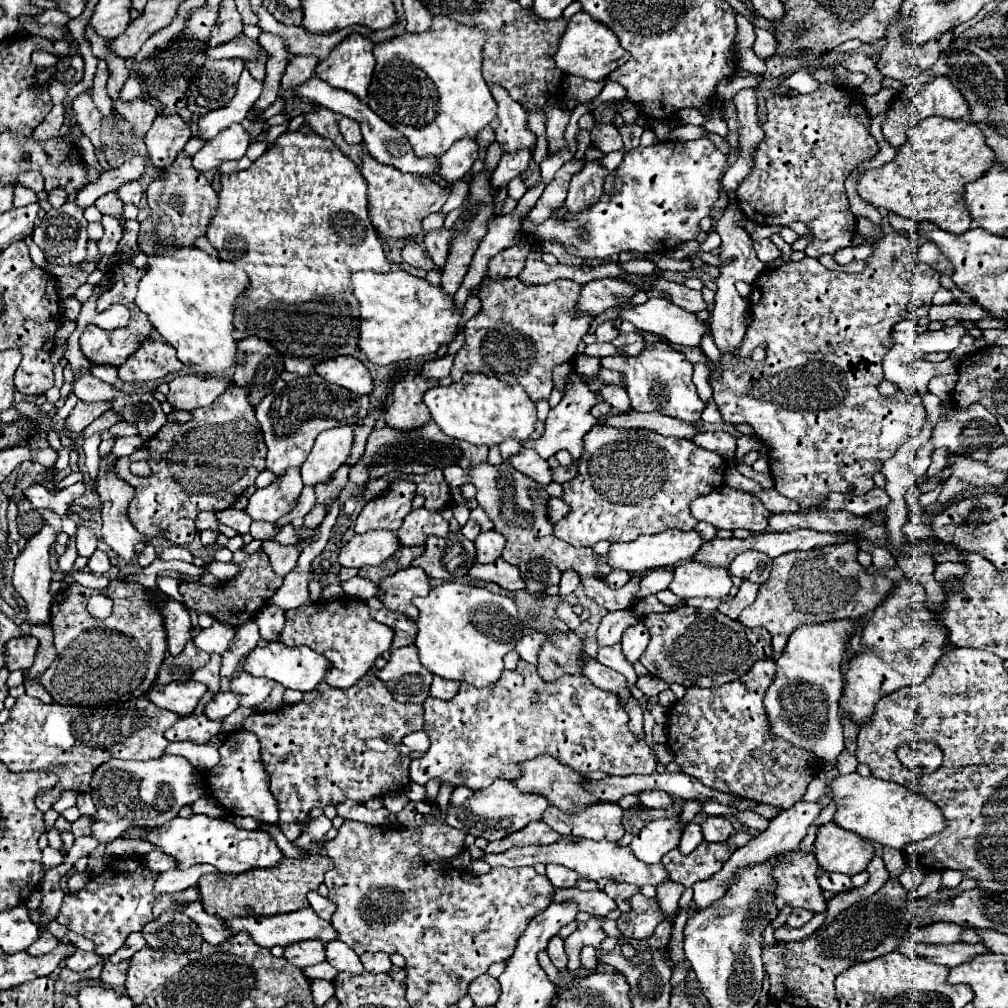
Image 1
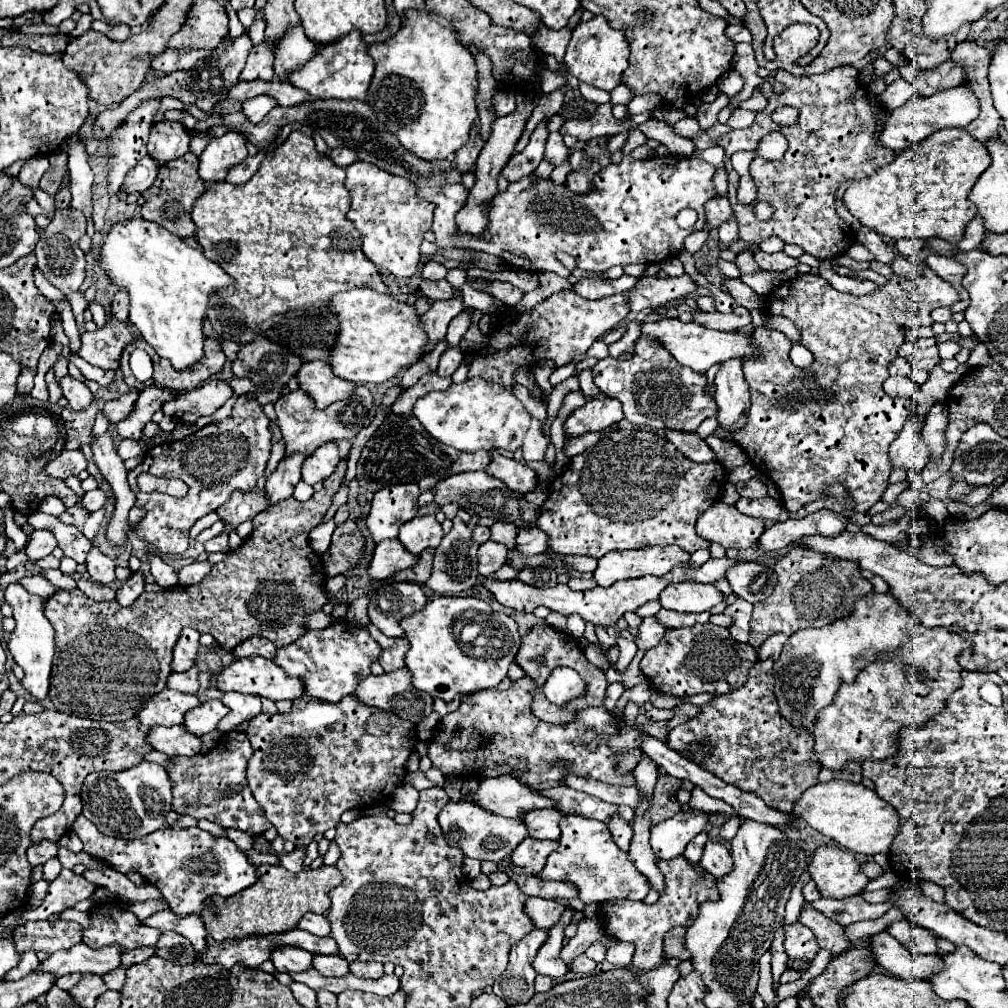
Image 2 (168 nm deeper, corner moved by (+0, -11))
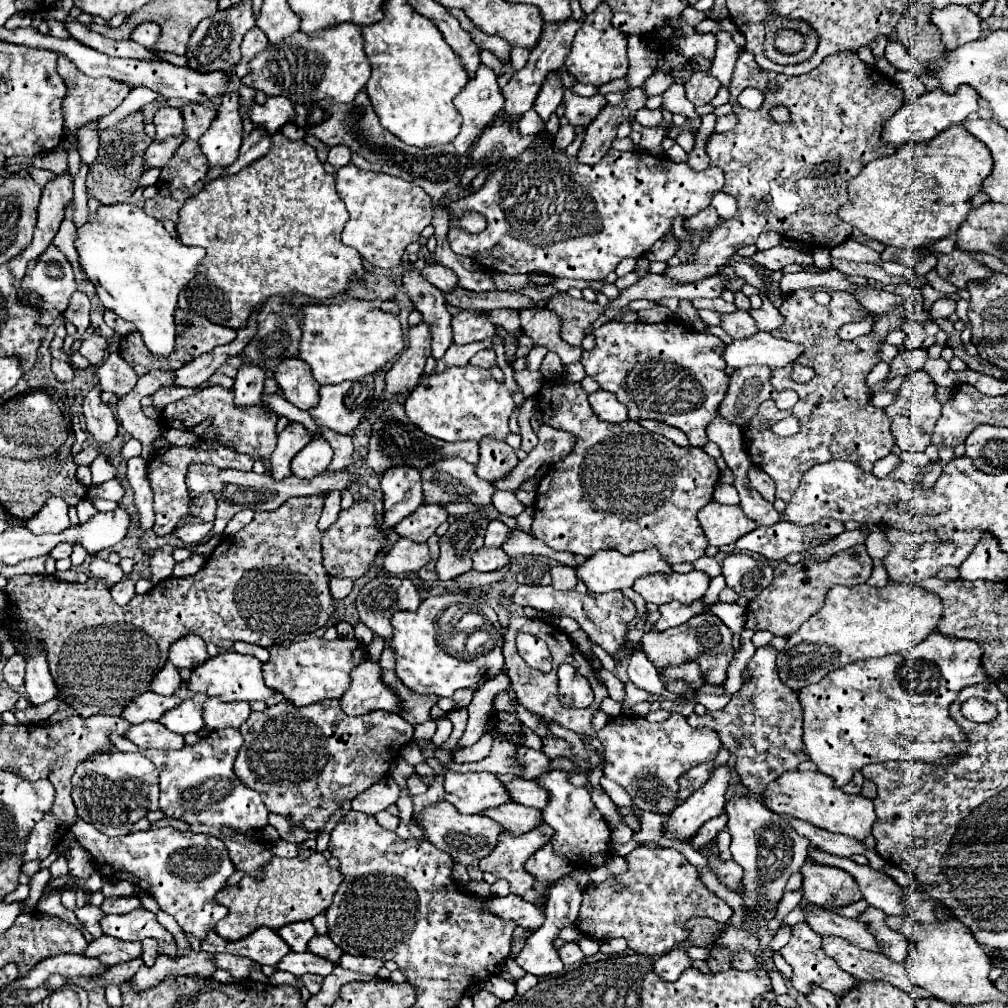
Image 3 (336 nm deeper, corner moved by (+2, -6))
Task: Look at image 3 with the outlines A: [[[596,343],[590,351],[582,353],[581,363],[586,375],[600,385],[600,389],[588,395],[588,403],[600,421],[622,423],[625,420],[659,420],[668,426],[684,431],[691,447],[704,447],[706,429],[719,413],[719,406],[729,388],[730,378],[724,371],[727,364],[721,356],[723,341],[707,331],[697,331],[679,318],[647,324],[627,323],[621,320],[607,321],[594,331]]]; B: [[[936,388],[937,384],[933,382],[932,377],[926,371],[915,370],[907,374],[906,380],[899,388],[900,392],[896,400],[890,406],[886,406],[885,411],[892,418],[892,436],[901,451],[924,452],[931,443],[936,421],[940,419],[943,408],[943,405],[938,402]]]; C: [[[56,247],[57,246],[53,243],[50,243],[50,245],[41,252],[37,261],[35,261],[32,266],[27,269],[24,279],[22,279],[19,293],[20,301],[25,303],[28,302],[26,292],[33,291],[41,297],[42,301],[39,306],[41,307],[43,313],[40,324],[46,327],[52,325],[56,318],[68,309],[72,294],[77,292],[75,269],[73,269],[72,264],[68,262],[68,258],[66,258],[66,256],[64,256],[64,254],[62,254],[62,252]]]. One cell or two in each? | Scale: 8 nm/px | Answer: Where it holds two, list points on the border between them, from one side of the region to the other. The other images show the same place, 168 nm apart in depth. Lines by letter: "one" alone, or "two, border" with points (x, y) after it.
A: two, border (600, 389), (609, 391), (627, 409), (629, 418)
B: one
C: one

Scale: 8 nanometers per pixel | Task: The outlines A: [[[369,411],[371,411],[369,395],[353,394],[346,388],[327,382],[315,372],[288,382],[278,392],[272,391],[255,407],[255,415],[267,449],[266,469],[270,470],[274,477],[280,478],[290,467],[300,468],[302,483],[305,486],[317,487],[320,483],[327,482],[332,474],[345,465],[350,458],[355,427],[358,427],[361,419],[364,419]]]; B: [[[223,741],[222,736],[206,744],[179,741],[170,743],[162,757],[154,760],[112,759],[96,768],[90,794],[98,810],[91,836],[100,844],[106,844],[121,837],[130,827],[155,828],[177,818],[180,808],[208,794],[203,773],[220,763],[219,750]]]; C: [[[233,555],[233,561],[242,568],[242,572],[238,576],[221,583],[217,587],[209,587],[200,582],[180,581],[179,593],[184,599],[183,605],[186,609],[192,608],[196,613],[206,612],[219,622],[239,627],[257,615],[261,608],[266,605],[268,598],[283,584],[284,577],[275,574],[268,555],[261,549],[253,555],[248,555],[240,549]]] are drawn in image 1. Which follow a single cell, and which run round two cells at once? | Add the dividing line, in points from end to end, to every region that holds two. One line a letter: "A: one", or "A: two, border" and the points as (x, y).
A: two, border (358, 424), (353, 423), (325, 429), (313, 441), (311, 449), (300, 468)
B: two, border (164, 753), (181, 755), (203, 772)
C: one

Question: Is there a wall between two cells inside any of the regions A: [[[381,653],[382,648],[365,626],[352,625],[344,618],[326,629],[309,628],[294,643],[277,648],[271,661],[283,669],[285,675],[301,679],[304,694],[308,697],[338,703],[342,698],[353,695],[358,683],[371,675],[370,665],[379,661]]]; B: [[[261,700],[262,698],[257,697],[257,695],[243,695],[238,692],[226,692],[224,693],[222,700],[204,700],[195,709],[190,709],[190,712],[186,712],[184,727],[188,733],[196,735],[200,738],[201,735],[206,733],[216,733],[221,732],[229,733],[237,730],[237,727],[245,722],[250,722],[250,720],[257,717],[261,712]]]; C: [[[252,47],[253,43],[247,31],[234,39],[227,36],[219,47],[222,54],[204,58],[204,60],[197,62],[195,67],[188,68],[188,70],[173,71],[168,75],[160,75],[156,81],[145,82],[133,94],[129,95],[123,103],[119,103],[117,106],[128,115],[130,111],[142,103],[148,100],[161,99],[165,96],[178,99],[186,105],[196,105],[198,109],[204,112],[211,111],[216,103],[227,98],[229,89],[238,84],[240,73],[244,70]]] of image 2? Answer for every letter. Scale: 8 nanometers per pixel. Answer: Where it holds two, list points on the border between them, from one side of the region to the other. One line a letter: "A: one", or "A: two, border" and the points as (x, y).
A: one
B: two, border (221, 700), (228, 712), (217, 723), (216, 731)
C: one

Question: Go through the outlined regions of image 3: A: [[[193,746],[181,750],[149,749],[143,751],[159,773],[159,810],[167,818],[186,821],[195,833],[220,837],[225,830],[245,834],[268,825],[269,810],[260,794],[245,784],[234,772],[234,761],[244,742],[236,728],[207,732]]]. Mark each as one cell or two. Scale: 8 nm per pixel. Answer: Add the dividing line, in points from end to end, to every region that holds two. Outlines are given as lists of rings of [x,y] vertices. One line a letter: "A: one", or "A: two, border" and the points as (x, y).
A: one

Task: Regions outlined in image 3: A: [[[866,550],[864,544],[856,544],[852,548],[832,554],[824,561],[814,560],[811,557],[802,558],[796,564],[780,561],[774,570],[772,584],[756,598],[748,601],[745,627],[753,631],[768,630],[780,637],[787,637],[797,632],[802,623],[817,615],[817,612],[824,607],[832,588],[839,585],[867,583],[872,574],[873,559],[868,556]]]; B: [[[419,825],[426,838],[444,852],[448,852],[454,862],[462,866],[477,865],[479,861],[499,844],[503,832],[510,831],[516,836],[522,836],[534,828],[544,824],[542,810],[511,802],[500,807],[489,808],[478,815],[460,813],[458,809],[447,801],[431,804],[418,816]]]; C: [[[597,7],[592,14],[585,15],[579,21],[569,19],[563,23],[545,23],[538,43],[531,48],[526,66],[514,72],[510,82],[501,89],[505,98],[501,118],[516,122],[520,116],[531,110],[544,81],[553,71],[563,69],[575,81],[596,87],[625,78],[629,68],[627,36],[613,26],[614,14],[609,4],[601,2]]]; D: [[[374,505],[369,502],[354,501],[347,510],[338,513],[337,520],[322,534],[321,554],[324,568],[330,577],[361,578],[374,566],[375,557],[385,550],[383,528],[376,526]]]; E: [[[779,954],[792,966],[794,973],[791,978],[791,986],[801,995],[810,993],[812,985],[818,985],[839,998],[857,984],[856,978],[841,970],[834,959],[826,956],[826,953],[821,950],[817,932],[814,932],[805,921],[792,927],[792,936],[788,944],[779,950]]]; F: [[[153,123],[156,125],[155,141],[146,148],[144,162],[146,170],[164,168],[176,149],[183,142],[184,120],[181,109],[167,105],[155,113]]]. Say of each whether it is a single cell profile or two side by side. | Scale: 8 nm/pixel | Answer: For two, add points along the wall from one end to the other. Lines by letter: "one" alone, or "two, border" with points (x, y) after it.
A: one
B: two, border (481, 814), (495, 819), (505, 830)
C: two, border (582, 18), (582, 23), (573, 35), (570, 49), (564, 61), (564, 69)
D: one
E: one
F: two, border (182, 138), (172, 136), (167, 140), (154, 141)

